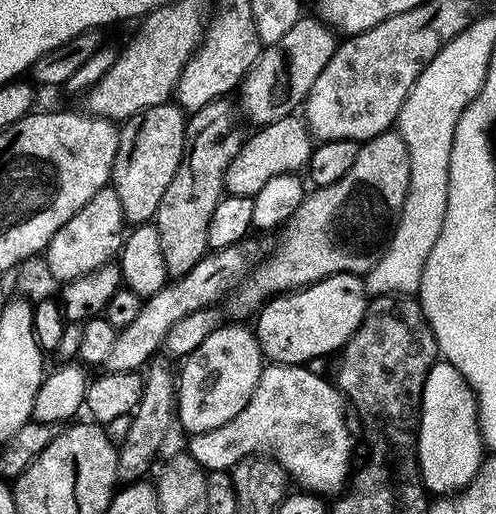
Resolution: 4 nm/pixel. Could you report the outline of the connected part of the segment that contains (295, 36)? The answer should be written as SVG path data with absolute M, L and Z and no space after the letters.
M302 16L294 28L290 28L274 44L261 49L258 60L244 76L238 87L238 110L259 128L274 120L282 120L287 114L296 114L308 99L308 93L318 80L318 72L336 55L337 31L316 16Z

